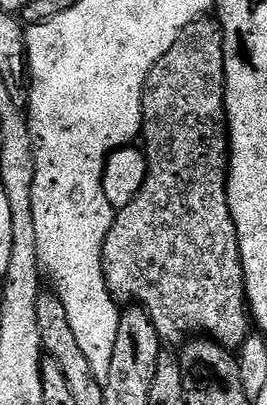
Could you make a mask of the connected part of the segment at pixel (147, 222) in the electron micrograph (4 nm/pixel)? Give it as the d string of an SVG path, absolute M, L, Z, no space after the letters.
M215 19L195 20L186 26L178 42L153 66L143 109L142 151L148 157L148 177L134 202L117 211L104 243L108 288L113 297L145 308L161 341L180 346L204 330L224 348L239 349L250 335L250 313L238 230L228 209L230 145L224 115L224 31Z

